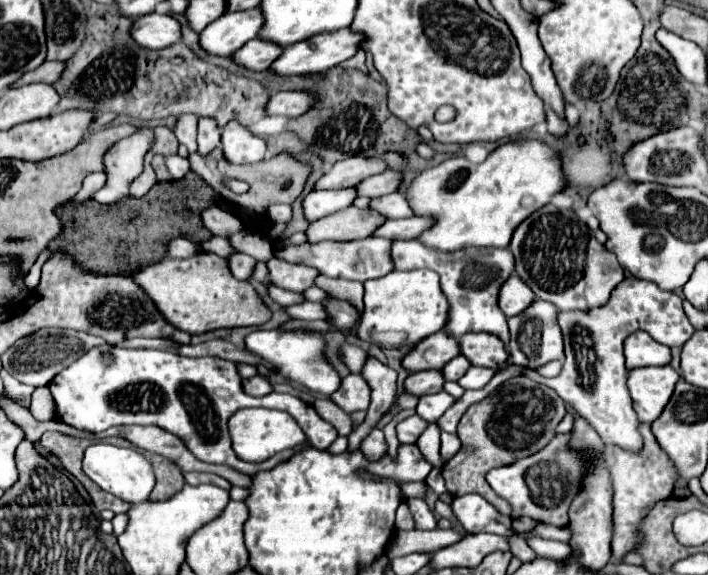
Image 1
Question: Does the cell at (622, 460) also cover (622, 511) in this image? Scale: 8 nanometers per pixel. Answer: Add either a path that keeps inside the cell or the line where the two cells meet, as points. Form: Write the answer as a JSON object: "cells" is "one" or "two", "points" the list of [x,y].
{"cells":"one","points":[[622,486]]}

